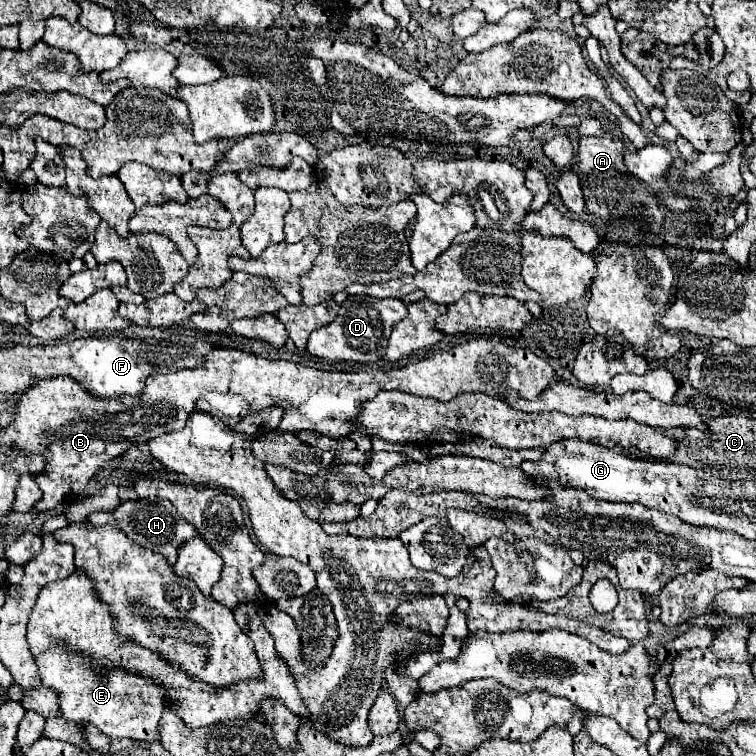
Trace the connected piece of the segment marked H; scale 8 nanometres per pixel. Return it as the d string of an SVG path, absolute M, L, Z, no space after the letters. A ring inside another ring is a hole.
M161 498L127 500L117 510L113 510L113 512L95 512L87 520L91 524L95 524L95 526L111 524L111 526L123 530L125 534L129 534L131 538L135 538L135 542L141 542L141 546L149 546L151 550L161 552L169 560L169 564L177 562L181 544L197 536L197 530L177 514L177 510L173 508L173 504L167 502L167 500L161 500Z

